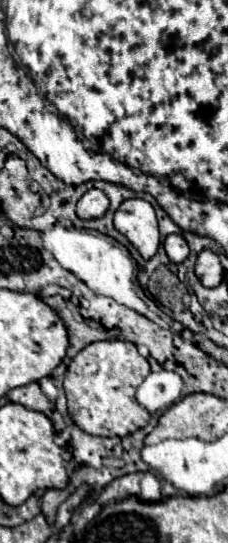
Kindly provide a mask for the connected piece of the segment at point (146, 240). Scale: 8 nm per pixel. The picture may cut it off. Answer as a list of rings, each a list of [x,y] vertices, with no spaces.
[[[127,199],[115,211],[115,229],[123,233],[129,243],[141,253],[143,259],[151,259],[159,249],[157,217],[145,199]]]

